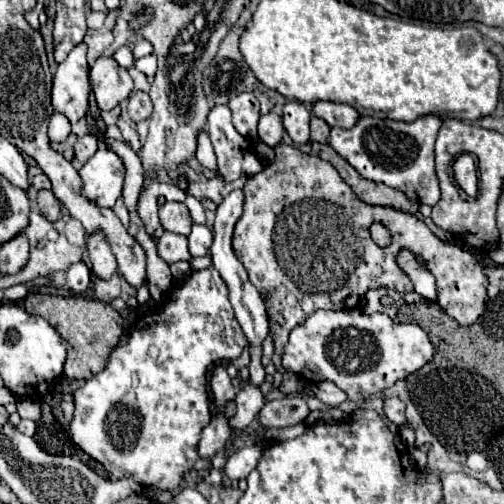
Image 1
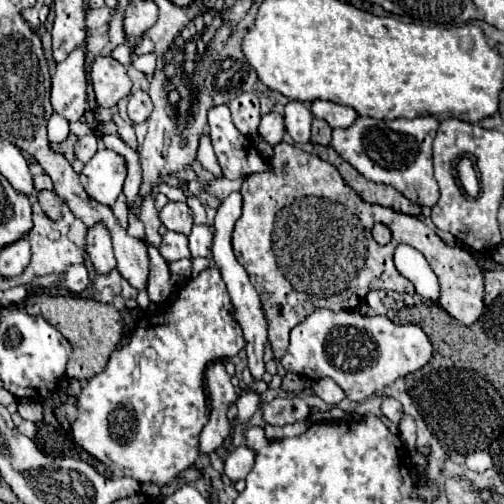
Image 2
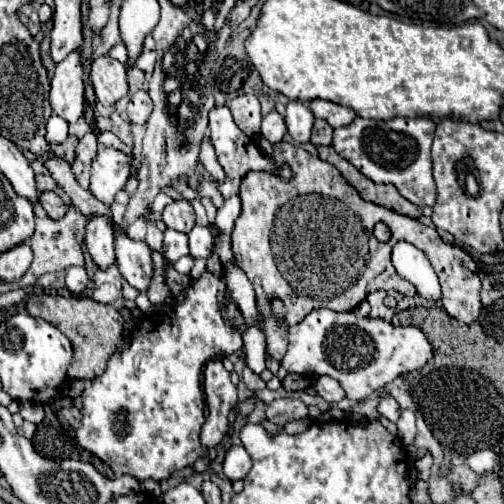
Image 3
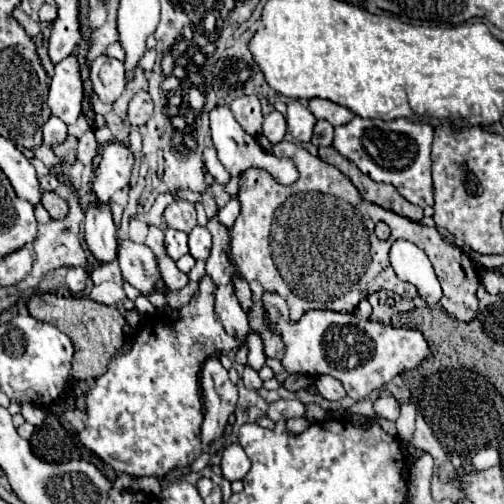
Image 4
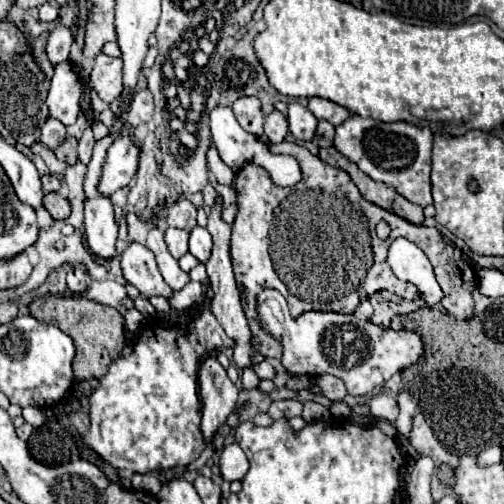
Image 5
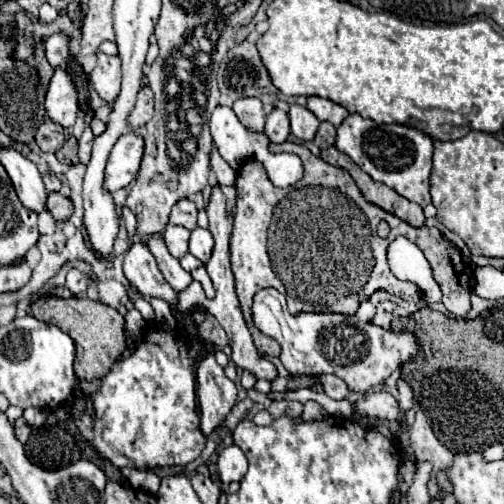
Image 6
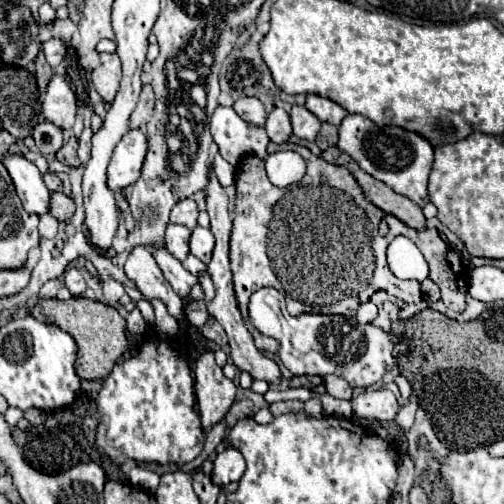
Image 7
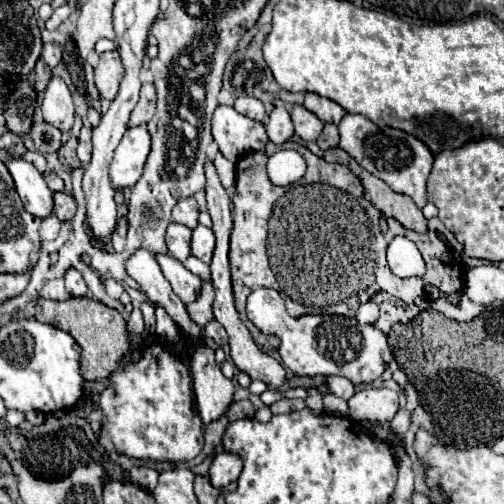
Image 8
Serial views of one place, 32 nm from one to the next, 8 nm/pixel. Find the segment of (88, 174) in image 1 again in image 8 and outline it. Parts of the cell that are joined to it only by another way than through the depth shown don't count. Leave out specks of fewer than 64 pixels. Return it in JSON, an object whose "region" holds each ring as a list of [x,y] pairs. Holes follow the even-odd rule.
{"region":[[[146,126],[128,128],[122,142],[116,148],[116,156],[110,164],[110,178],[116,190],[132,188],[144,170],[144,162],[150,152],[150,132]]]}

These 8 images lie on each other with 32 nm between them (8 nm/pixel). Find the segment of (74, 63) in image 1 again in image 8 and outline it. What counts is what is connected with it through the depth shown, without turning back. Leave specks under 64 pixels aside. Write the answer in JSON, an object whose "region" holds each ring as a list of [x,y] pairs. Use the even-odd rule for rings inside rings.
{"region":[[[52,78],[42,100],[42,116],[60,132],[68,132],[74,124],[74,102],[62,78]]]}

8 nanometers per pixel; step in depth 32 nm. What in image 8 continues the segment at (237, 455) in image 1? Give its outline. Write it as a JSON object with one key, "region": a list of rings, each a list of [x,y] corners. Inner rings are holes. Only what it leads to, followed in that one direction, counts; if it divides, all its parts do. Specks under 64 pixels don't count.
{"region":[[[220,452],[214,456],[210,468],[208,468],[208,480],[212,480],[212,486],[222,490],[226,488],[230,482],[238,480],[242,472],[242,460],[236,454],[228,454],[228,452]]]}

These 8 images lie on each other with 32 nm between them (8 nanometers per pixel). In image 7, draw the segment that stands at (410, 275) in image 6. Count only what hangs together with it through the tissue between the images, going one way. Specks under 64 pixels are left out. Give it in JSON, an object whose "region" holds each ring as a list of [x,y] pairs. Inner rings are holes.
{"region":[[[396,236],[390,242],[388,266],[396,278],[418,280],[422,284],[422,292],[428,296],[428,302],[440,300],[440,288],[428,278],[428,264],[418,246],[410,238]]]}

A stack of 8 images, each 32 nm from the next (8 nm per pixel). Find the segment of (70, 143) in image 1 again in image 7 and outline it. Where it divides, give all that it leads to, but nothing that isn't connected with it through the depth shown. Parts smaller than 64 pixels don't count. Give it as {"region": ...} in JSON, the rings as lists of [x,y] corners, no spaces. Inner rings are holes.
{"region":[[[72,136],[72,138],[56,152],[56,158],[58,158],[62,164],[66,164],[66,166],[78,166],[80,160],[78,160],[78,156],[76,156],[76,148],[78,148],[78,140]]]}

